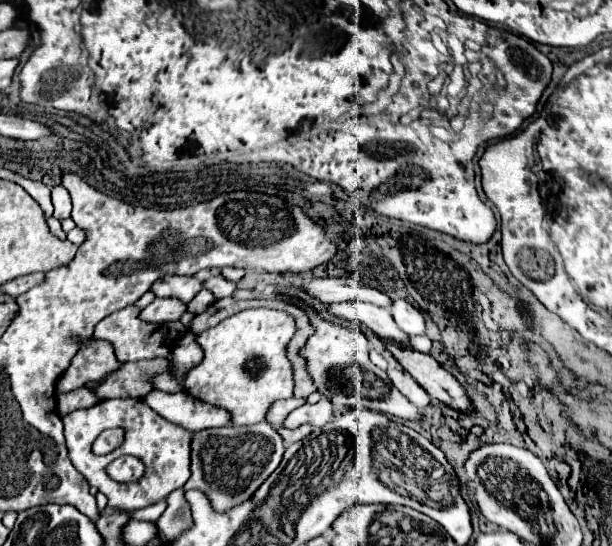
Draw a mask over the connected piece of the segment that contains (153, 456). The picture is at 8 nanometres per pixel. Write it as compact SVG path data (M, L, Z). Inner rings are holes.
M106 399L96 403L94 407L76 409L64 415L62 421L64 421L64 435L72 465L84 475L88 485L96 487L106 495L108 505L114 509L136 511L150 507L162 501L174 489L180 489L190 477L190 441L194 433L164 419L154 409L150 409L142 399ZM110 427L124 429L124 443L108 455L94 455L92 443L104 429ZM122 455L134 455L144 463L146 470L141 479L133 483L118 483L110 479L106 467L108 463L112 463Z

